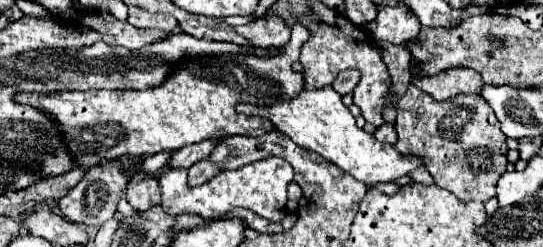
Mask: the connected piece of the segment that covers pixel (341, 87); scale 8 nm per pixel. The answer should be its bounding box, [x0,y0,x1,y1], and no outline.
[332,71,360,93]

